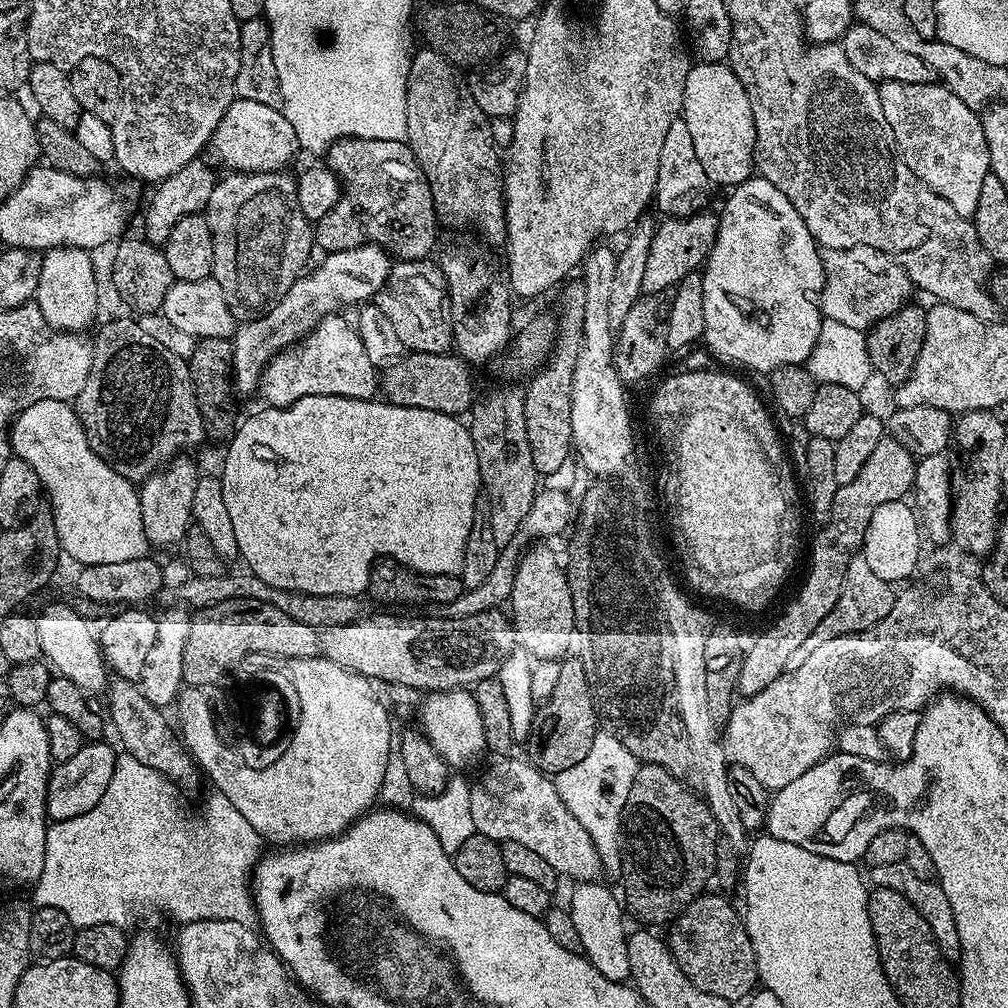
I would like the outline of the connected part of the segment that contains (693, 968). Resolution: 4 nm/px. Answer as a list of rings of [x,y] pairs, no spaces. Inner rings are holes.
[[[708,895],[697,896],[675,917],[673,928],[666,935],[668,951],[682,974],[698,990],[733,1002],[743,1001],[758,984],[754,946],[737,905],[735,908],[724,896]]]

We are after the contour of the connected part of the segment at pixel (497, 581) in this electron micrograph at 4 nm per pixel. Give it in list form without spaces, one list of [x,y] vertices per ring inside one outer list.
[[[539,489],[532,502],[529,512],[526,513],[518,532],[514,534],[509,544],[500,549],[500,557],[490,570],[490,578],[482,582],[482,586],[467,589],[458,598],[454,598],[449,604],[443,605],[442,612],[446,616],[469,616],[479,612],[496,610],[501,607],[500,603],[507,601],[514,590],[514,578],[520,568],[520,557],[523,556],[527,544],[533,543],[534,538],[550,538],[560,532],[560,524],[564,523],[570,516],[569,493],[565,490]]]

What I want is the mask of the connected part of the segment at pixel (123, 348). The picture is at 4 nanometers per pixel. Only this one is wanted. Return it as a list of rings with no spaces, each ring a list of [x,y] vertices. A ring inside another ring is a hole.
[[[135,319],[112,320],[97,330],[90,374],[74,407],[90,446],[115,472],[133,482],[143,482],[172,457],[206,440],[187,359],[170,354]]]

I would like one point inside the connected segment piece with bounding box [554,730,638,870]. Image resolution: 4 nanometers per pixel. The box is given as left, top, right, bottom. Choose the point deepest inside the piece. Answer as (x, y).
(594, 791)

